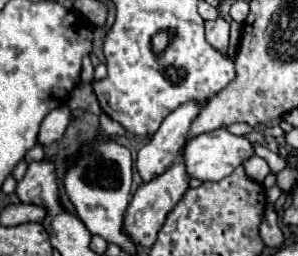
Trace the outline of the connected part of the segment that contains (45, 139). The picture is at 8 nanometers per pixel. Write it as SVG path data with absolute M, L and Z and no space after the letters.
M57 107L53 109L41 123L41 131L39 131L39 143L41 145L49 145L57 139L63 137L67 125L69 125L69 119L71 119L71 113L69 113L69 107Z

